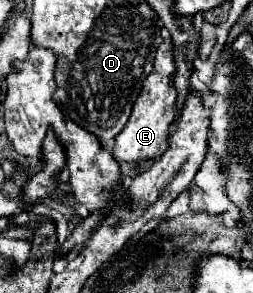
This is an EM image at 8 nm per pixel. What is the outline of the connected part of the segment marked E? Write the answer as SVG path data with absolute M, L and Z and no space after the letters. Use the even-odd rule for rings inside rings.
M164 40L156 50L156 62L150 76L144 80L144 86L134 102L132 116L124 130L114 138L112 154L118 162L148 162L164 154L168 148L170 124L176 118L176 88L172 84L172 74L176 72L176 58L174 58L174 44L172 40Z

